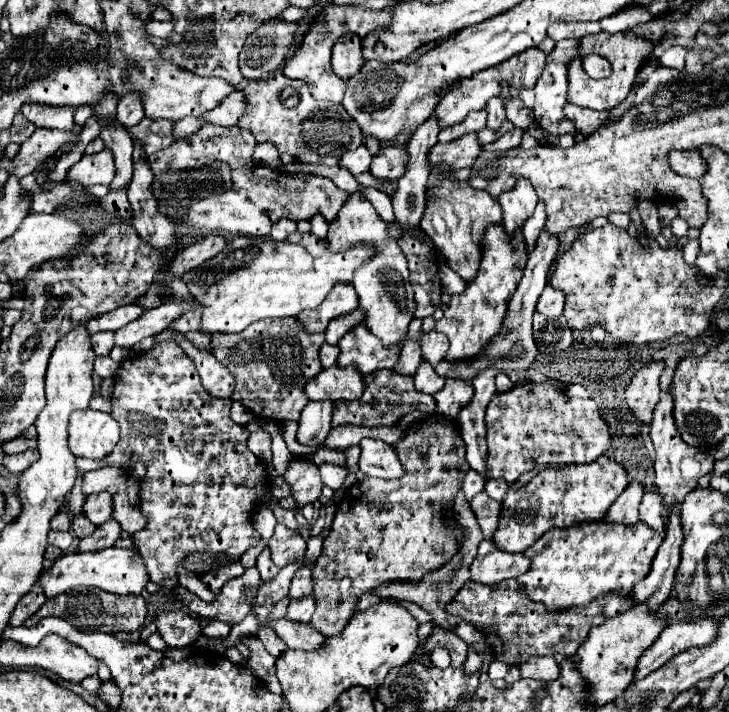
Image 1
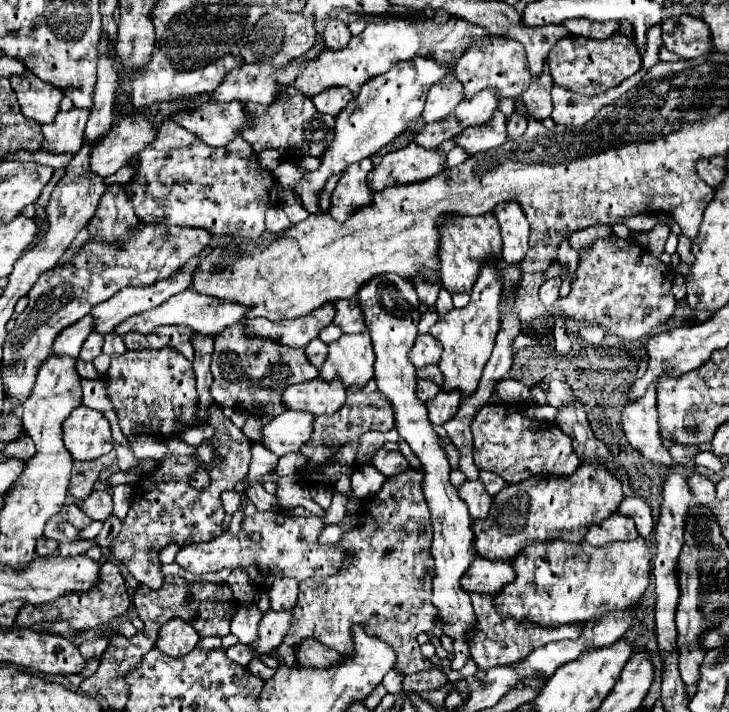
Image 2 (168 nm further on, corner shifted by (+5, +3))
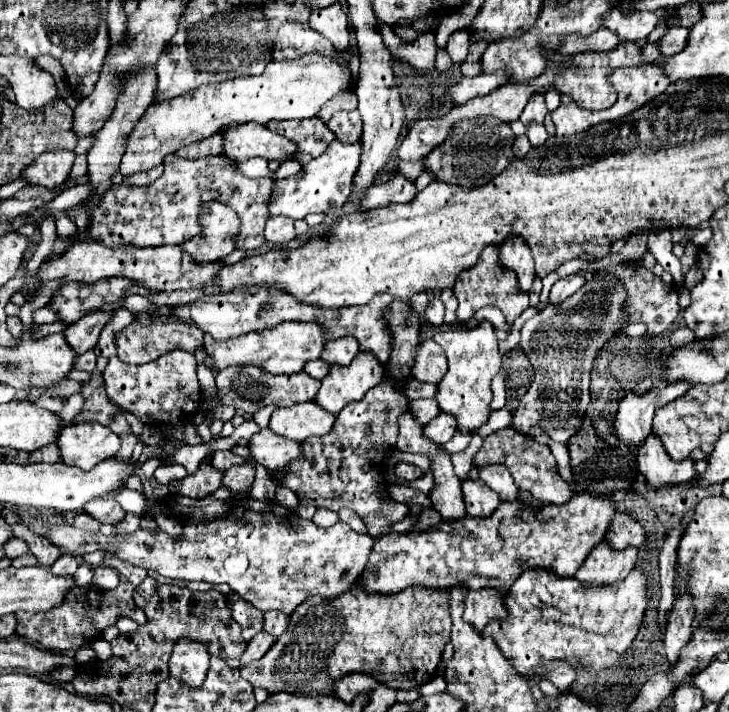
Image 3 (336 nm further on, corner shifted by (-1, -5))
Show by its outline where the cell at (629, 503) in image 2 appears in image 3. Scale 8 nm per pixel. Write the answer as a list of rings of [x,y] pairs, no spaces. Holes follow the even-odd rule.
[[[622,511],[622,513],[616,513],[616,517],[606,533],[606,541],[614,549],[624,549],[628,545],[640,547],[648,541],[648,535],[646,535],[644,527],[640,525],[640,521],[630,511]]]

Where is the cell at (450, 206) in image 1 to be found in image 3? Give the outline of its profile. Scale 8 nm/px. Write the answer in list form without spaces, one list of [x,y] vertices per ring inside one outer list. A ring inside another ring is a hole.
[[[490,245],[490,251],[484,251],[478,263],[458,275],[458,281],[454,285],[454,297],[458,299],[458,321],[466,323],[470,321],[472,313],[484,305],[496,305],[506,315],[506,323],[512,325],[514,319],[528,307],[528,293],[520,291],[520,285],[516,281],[516,273],[504,269],[500,265],[500,245]]]

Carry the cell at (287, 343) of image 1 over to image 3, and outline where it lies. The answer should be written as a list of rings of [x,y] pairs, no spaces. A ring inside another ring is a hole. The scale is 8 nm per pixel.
[[[230,365],[228,369],[216,375],[216,387],[220,393],[220,401],[224,405],[242,409],[246,413],[254,413],[266,405],[290,407],[302,401],[310,401],[316,397],[316,391],[320,389],[320,381],[316,381],[304,371],[292,375],[274,375],[274,373],[266,373],[256,365]]]

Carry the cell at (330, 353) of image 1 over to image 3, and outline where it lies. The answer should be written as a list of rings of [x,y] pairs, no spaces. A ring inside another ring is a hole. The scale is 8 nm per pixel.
[[[314,359],[314,361],[310,361],[310,363],[304,367],[304,371],[306,371],[308,375],[312,375],[314,379],[322,379],[322,377],[328,373],[328,369],[330,369],[330,365],[324,363],[322,359]]]

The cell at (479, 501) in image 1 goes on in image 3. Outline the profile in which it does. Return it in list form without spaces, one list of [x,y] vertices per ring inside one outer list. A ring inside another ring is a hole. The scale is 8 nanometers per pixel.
[[[466,479],[462,483],[462,495],[464,495],[466,511],[472,517],[490,517],[500,505],[500,497],[480,479],[478,481]]]

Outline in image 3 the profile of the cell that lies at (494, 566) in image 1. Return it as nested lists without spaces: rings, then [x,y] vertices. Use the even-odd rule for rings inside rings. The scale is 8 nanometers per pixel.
[[[478,589],[470,591],[466,595],[466,609],[464,609],[464,619],[478,629],[484,629],[488,621],[506,617],[508,609],[504,603],[506,595],[500,593],[498,589]]]

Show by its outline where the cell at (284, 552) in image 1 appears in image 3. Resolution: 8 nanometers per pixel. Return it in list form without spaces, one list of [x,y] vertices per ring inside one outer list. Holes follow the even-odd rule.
[[[244,463],[226,469],[222,485],[246,497],[232,505],[232,511],[224,519],[186,525],[180,541],[164,531],[148,533],[142,529],[124,537],[104,537],[102,533],[82,531],[68,523],[54,525],[48,531],[48,539],[64,553],[84,555],[102,549],[106,553],[116,553],[116,557],[132,565],[178,581],[204,581],[210,585],[228,583],[234,593],[260,611],[276,609],[292,613],[308,595],[332,599],[358,581],[374,545],[370,535],[360,535],[342,521],[324,529],[278,503],[252,501],[248,495],[250,483],[246,481],[254,481],[254,465]]]

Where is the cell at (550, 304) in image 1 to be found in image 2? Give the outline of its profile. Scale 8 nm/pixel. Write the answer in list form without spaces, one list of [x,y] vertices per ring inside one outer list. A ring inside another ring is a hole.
[[[560,277],[542,283],[538,295],[540,295],[540,301],[542,301],[546,307],[550,307],[550,305],[558,299],[558,289],[560,289],[560,285],[562,285],[562,279],[560,279]]]

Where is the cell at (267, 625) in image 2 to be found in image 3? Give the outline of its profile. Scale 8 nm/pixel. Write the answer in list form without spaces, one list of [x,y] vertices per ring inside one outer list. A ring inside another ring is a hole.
[[[264,631],[258,633],[258,635],[248,643],[244,655],[240,657],[240,665],[248,665],[248,663],[264,657],[264,653],[266,653],[266,651],[270,649],[270,645],[274,645],[274,643],[276,643],[276,637],[274,637],[274,635],[264,633]]]

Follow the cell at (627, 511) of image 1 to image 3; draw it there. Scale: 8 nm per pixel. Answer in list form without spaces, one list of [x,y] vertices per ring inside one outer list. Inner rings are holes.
[[[602,541],[592,549],[582,567],[576,571],[576,579],[588,585],[620,581],[632,571],[636,559],[638,559],[636,547],[626,547],[622,551],[616,551],[608,545],[608,541]]]

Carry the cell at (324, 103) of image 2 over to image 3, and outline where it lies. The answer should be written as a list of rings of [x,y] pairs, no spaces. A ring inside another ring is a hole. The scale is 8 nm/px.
[[[338,111],[328,121],[328,129],[334,131],[334,135],[340,141],[358,141],[362,133],[362,121],[358,111]]]

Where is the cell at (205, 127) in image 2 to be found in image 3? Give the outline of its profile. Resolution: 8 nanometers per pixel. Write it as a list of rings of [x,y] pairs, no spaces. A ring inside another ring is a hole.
[[[240,123],[240,125],[228,125],[228,129],[222,131],[224,137],[224,155],[234,161],[246,161],[250,157],[264,157],[268,161],[284,163],[286,159],[294,159],[298,153],[296,145],[278,135],[272,133],[266,125],[256,123]]]

